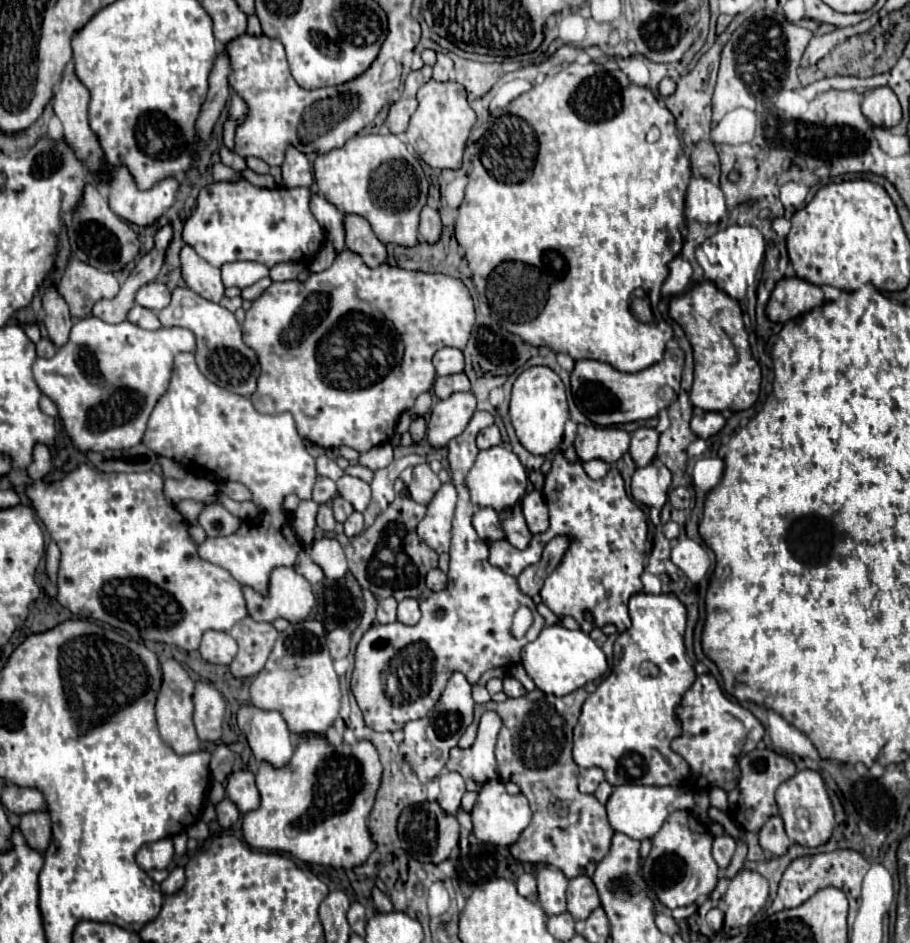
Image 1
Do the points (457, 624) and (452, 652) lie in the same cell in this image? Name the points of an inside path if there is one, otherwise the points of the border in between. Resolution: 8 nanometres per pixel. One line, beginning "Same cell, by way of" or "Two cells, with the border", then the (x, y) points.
Same cell, by way of (455, 650)

